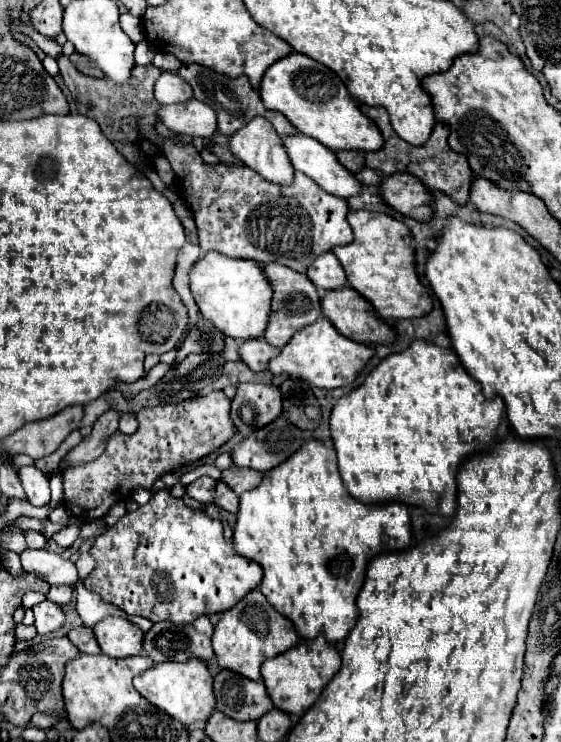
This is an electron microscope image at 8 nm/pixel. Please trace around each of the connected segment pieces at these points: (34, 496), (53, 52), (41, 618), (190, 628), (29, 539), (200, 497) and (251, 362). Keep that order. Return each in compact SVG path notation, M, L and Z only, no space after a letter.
M22 466L18 470L18 478L24 486L24 492L28 496L28 502L32 506L44 506L50 502L50 488L48 488L48 476L40 468L32 466Z
M22 24L22 32L28 34L46 55L57 58L61 54L61 46L55 40L42 36L40 32L36 32L36 30L32 30L32 28L28 28L24 24Z
M44 600L36 606L32 606L34 612L34 626L38 630L38 634L50 634L54 630L58 630L64 624L64 612L60 610L58 604Z
M200 616L192 624L172 624L172 622L156 622L146 634L142 642L142 652L158 662L186 662L190 658L212 660L212 624L208 616Z
M26 530L24 536L26 536L26 544L28 544L30 548L44 548L44 546L46 546L46 538L44 538L40 532Z
M200 476L198 480L194 480L192 484L186 486L186 494L198 502L212 502L212 492L214 492L216 480L210 476Z
M254 338L254 340L244 340L238 346L238 354L242 358L242 362L248 364L248 368L252 368L254 372L264 372L268 362L278 356L280 348L270 346L264 338Z

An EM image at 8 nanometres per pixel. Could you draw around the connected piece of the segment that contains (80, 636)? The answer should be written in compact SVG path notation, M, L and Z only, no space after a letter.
M80 626L80 628L72 628L68 632L68 638L72 640L72 644L80 650L80 652L86 652L86 654L100 654L100 646L94 638L94 632L92 628L86 628L86 626Z

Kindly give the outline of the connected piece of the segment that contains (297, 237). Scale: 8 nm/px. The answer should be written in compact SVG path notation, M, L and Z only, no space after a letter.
M166 140L164 156L172 164L172 170L180 180L182 192L186 190L184 192L186 204L190 206L196 226L200 230L202 252L216 250L230 258L246 258L258 264L278 262L298 272L304 272L318 254L328 252L334 246L352 242L352 230L350 224L346 222L348 214L346 200L324 192L316 182L308 180L308 176L302 172L294 174L294 182L290 186L276 186L246 166L224 166L224 164L206 166L192 144L180 144L178 140Z

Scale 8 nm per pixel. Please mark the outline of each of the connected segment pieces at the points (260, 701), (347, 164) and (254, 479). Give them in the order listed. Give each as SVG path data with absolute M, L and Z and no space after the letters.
M220 670L214 676L216 710L234 720L258 720L274 708L264 682L248 680L232 670Z
M340 150L340 152L336 152L336 158L352 174L360 172L364 168L364 152L360 152L360 150Z
M230 466L226 470L222 470L222 478L228 488L232 488L232 492L236 492L238 496L246 490L252 490L260 484L262 474L260 472L252 472L252 468L240 468L240 466Z

